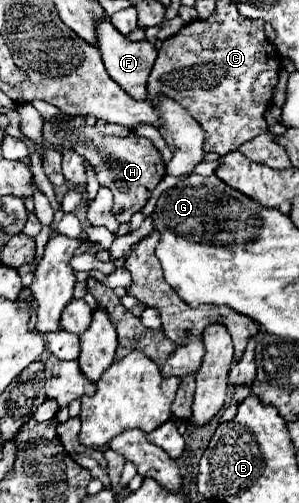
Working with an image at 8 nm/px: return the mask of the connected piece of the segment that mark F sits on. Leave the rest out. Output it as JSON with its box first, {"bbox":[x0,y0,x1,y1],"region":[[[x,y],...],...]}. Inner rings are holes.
{"bbox":[98,21,156,101],"region":[[[102,21],[98,25],[98,49],[102,53],[102,61],[108,69],[108,75],[132,97],[138,101],[146,101],[146,81],[152,71],[152,65],[156,61],[156,47],[150,41],[130,41],[128,37],[122,37],[116,27],[112,27],[110,21]]]}

